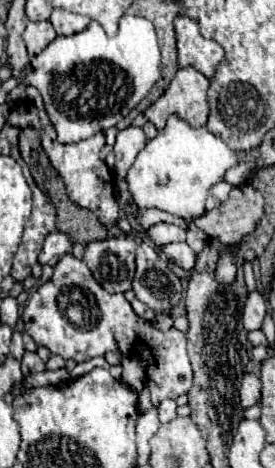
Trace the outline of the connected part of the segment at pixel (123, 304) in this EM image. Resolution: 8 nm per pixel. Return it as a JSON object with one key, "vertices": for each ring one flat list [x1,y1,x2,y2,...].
{"vertices":[[65,254,57,262,51,280,41,284,33,292,33,296,27,300,27,306,23,310,23,324,25,324,27,334,39,346,49,348,51,354,57,354,65,360,73,358,75,362,83,362,83,360,89,360,93,356,105,356,105,352,109,352,109,350,113,350,113,352,119,350,125,356,129,356,129,354,141,356,147,362,147,368,149,368,147,388,151,392,151,402,155,406,165,398,177,398,181,394,187,394,193,386,193,370,191,370,191,362,189,362,189,356,187,356,187,338,185,338,185,334,179,332,177,328,169,328,169,330,161,332,151,322,137,316,123,294,109,294,107,290,103,290,95,282,95,278,91,276,85,262,77,260,73,254]]}

